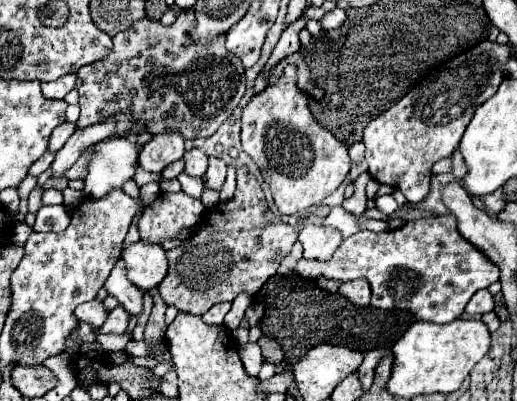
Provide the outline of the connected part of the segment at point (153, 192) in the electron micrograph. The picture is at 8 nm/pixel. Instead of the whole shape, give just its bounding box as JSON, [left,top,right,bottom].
[140,182,161,205]

